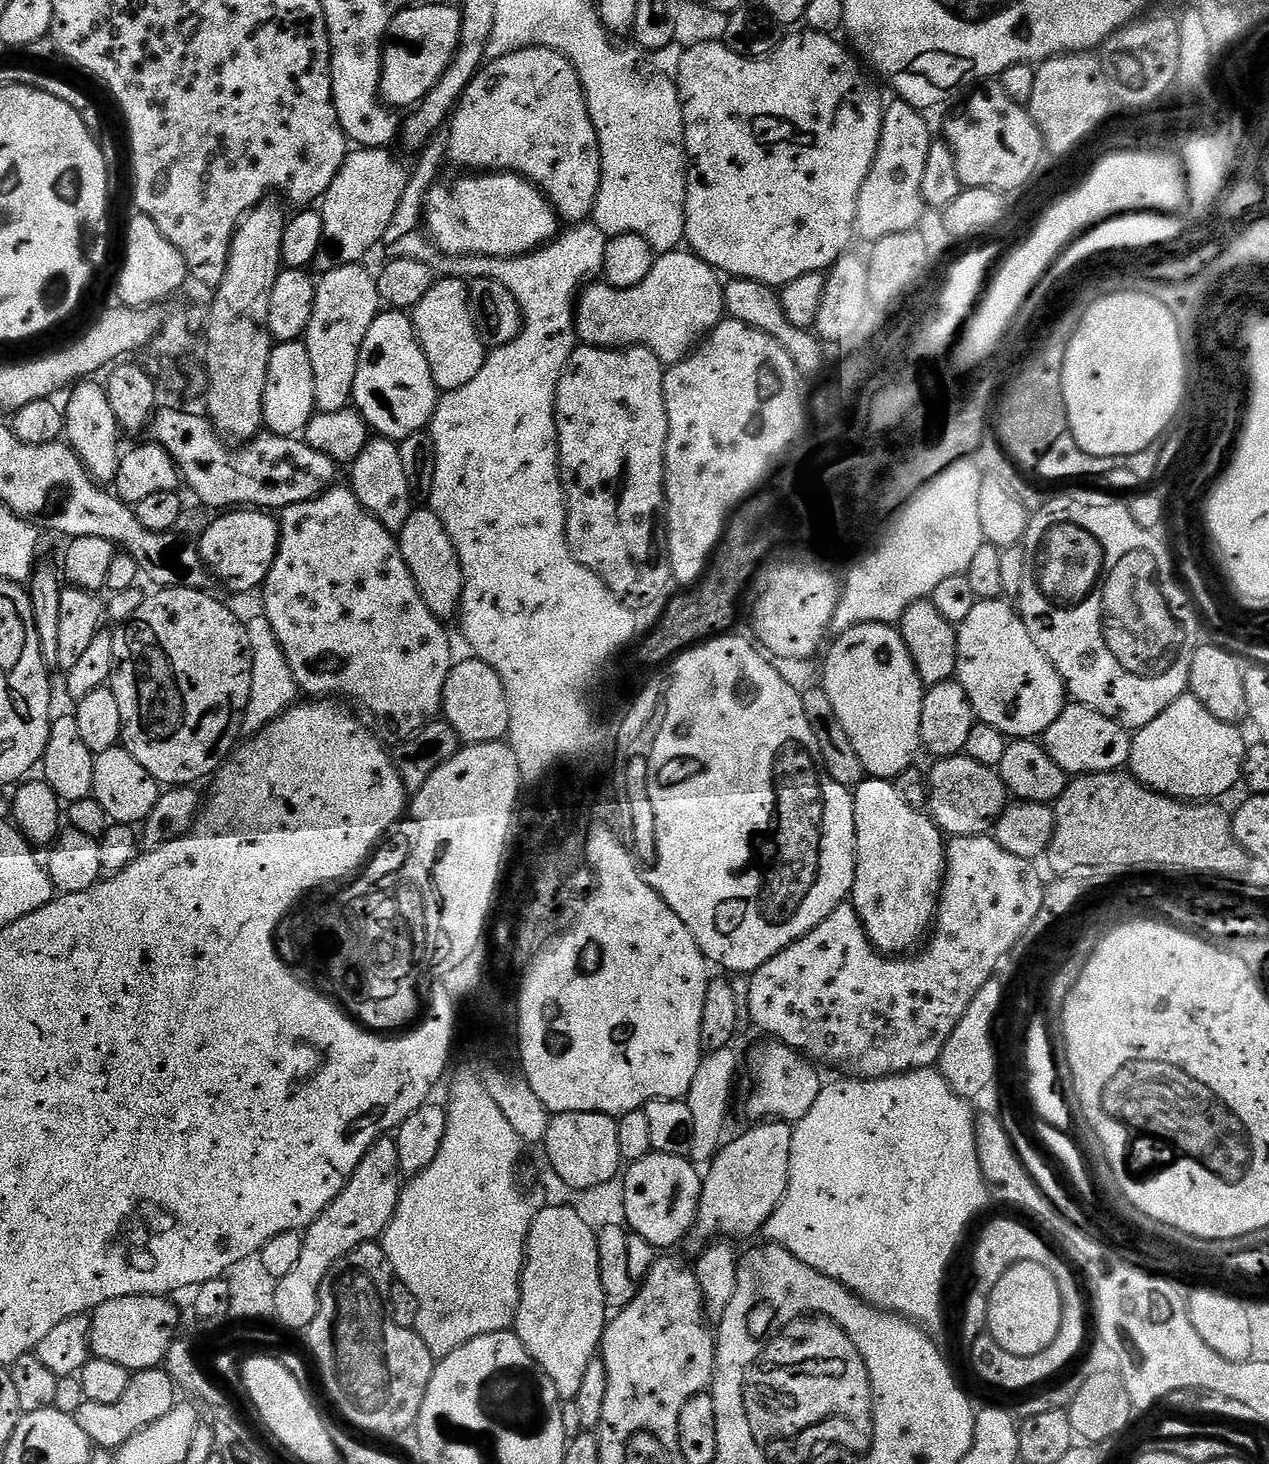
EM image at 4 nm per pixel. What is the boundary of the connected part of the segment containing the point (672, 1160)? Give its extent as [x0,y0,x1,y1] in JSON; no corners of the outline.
[622,1151,702,1250]

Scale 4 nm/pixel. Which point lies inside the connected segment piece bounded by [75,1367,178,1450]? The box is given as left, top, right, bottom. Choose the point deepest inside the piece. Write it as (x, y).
(152, 1394)

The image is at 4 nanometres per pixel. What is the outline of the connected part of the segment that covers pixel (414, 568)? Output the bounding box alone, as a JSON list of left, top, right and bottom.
[398,507,464,622]

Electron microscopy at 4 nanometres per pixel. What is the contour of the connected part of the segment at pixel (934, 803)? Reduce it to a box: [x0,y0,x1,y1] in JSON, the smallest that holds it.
[926,754,1010,837]

